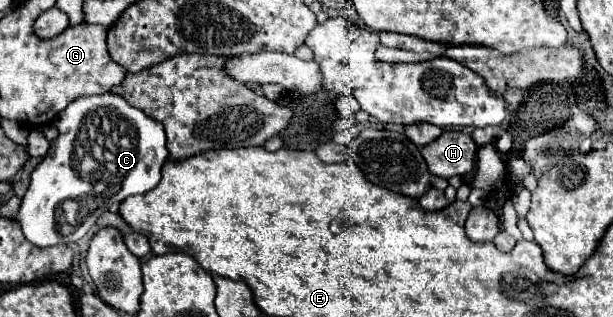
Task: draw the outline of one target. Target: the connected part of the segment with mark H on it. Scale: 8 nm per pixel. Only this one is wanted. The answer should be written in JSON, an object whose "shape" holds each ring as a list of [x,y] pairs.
{"shape":[[[444,131],[436,141],[422,147],[422,157],[428,163],[430,173],[450,179],[472,171],[478,145],[464,131]]]}

